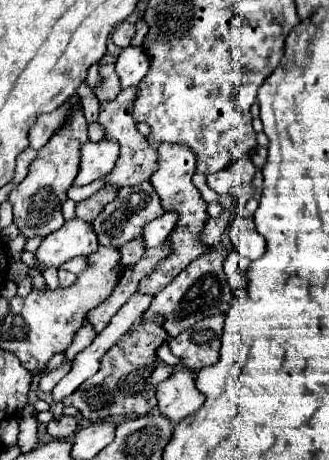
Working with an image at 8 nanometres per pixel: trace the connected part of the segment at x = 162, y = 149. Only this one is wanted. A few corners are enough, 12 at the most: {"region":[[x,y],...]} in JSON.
{"region":[[158,147],[150,183],[178,223],[170,253],[138,293],[154,297],[210,245],[200,241],[208,203],[192,183],[194,153]]}

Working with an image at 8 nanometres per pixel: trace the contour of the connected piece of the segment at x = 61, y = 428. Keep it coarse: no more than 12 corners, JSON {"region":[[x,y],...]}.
{"region":[[60,417],[48,423],[54,439],[72,439],[76,435],[76,419]]}

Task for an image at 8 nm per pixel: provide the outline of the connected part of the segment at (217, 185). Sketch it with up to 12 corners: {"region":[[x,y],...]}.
{"region":[[228,169],[208,175],[208,187],[230,193],[232,175]]}

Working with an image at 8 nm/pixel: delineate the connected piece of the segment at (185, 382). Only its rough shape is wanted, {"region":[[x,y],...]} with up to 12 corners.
{"region":[[180,369],[160,383],[160,415],[180,423],[196,413],[196,393],[192,371]]}

